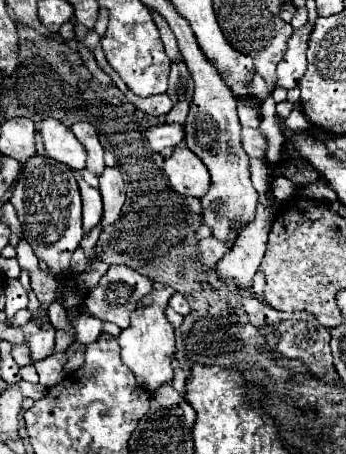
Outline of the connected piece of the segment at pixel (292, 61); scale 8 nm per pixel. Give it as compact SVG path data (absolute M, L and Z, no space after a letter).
M299 30L293 32L293 38L289 40L289 48L287 48L283 60L277 66L277 84L275 84L275 88L289 90L289 88L297 86L299 78L303 76L303 72L307 68L307 60L305 60L307 42L309 42L309 38L299 38Z

